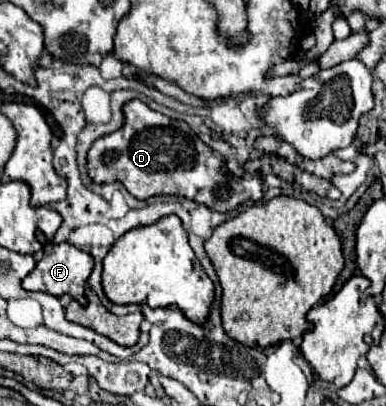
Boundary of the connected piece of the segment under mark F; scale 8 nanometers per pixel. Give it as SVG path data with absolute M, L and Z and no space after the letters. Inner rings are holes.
M47 243L43 247L41 261L23 279L23 289L27 289L27 291L45 291L45 293L51 293L55 297L61 297L61 295L67 293L75 301L83 301L85 299L85 283L91 275L91 269L93 269L93 257L89 253L73 247L71 243Z

